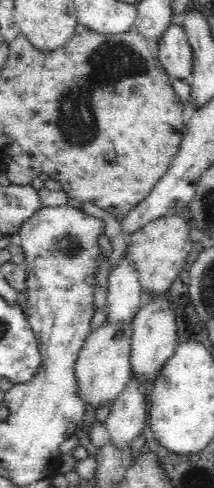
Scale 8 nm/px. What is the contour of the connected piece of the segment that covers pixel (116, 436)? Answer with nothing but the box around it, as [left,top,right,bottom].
[105,378,146,447]

